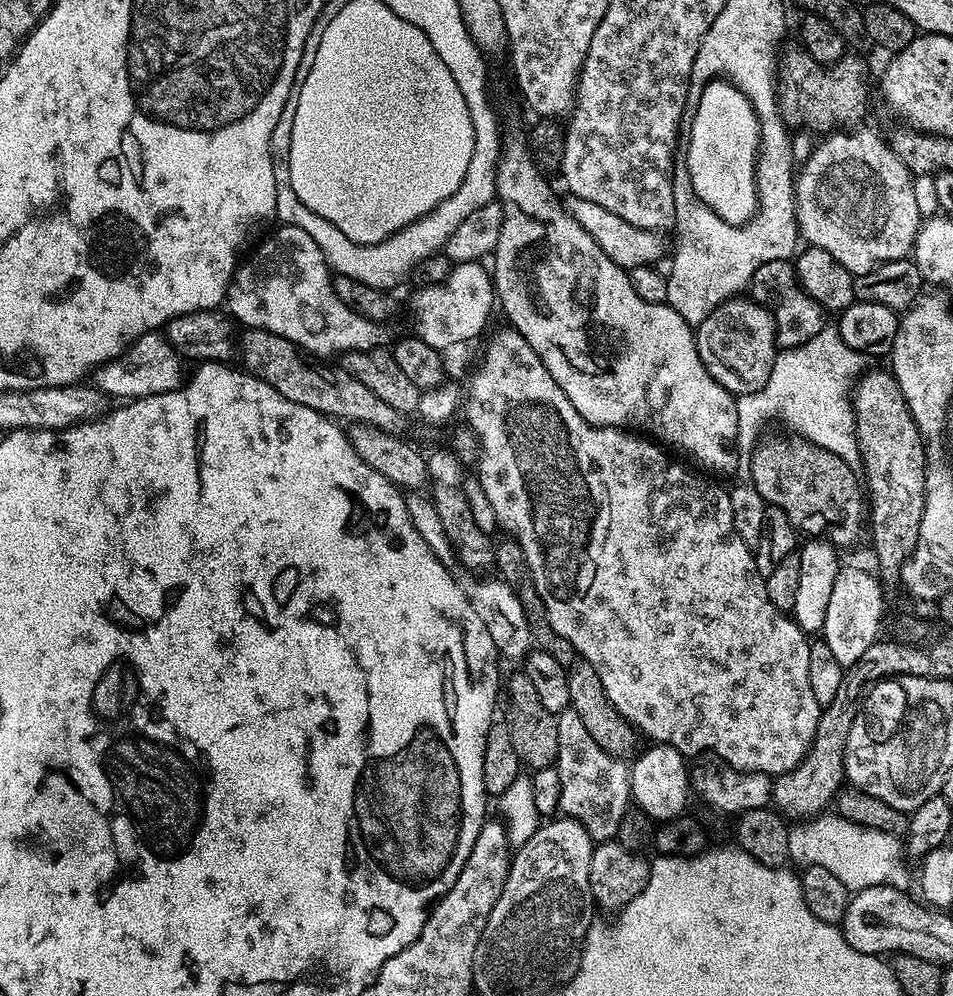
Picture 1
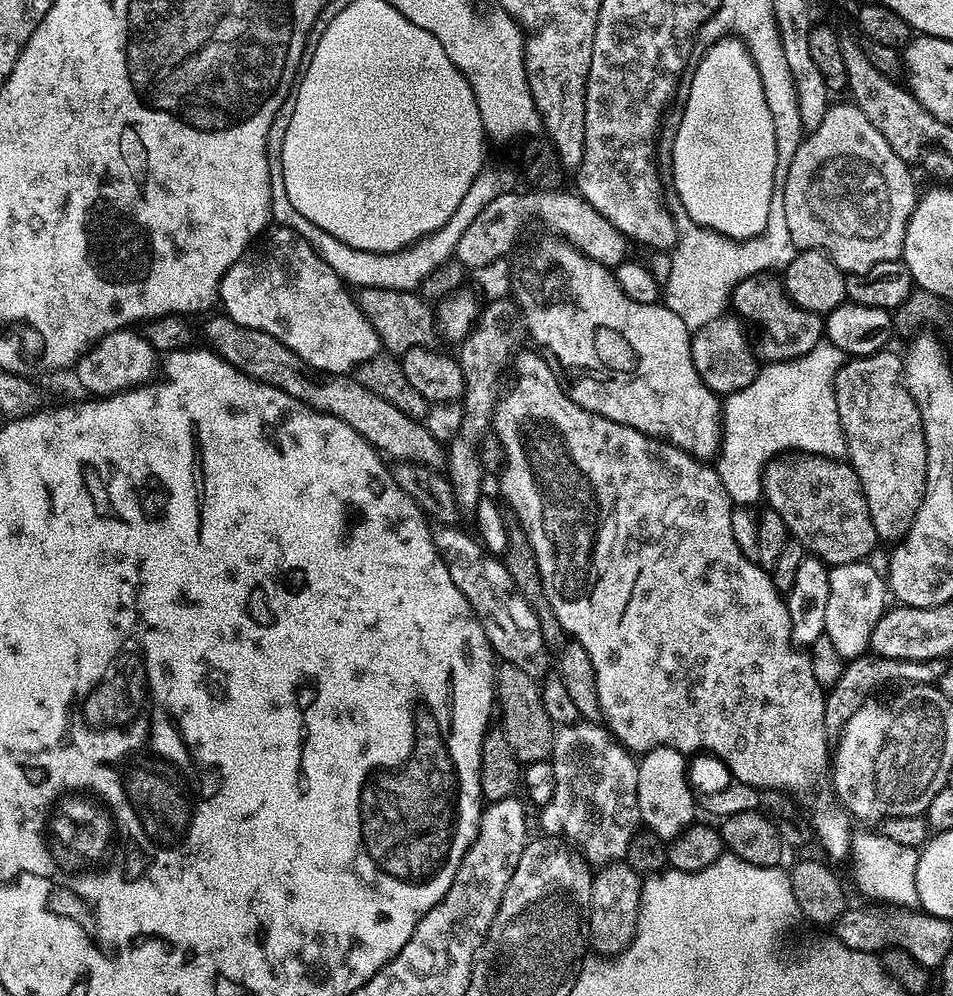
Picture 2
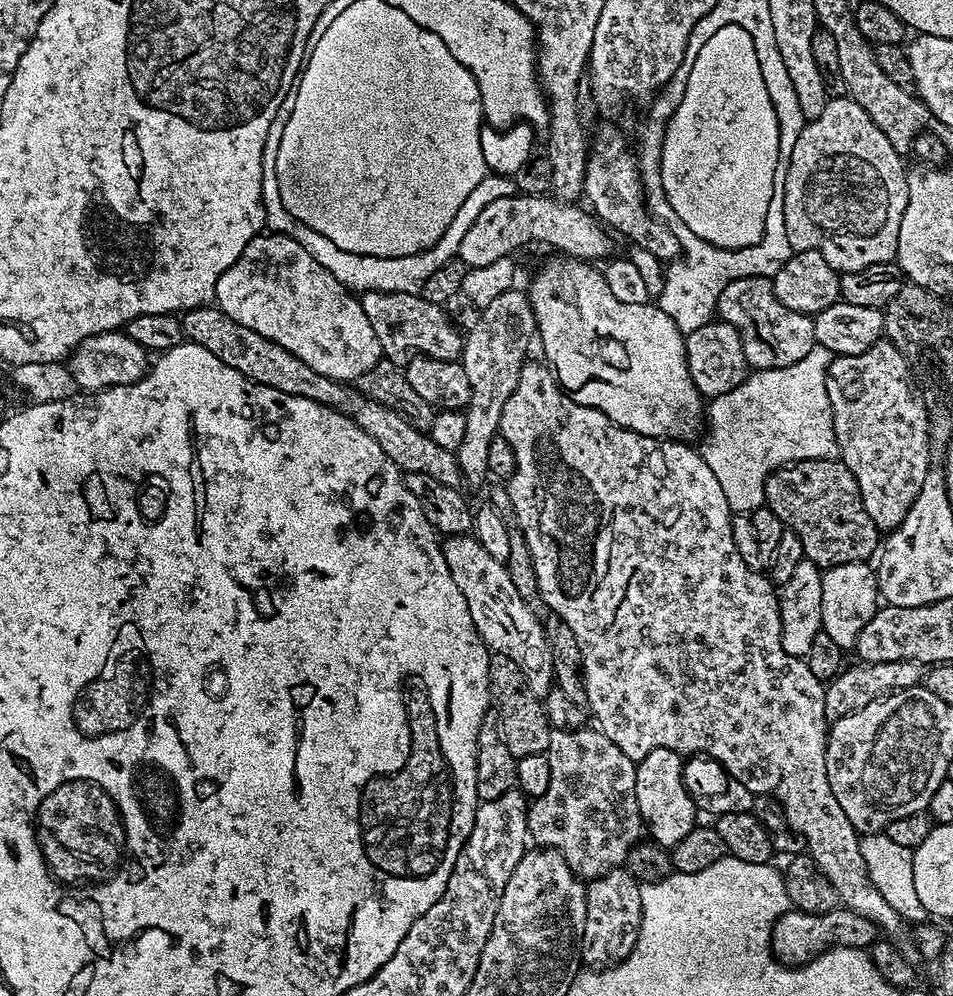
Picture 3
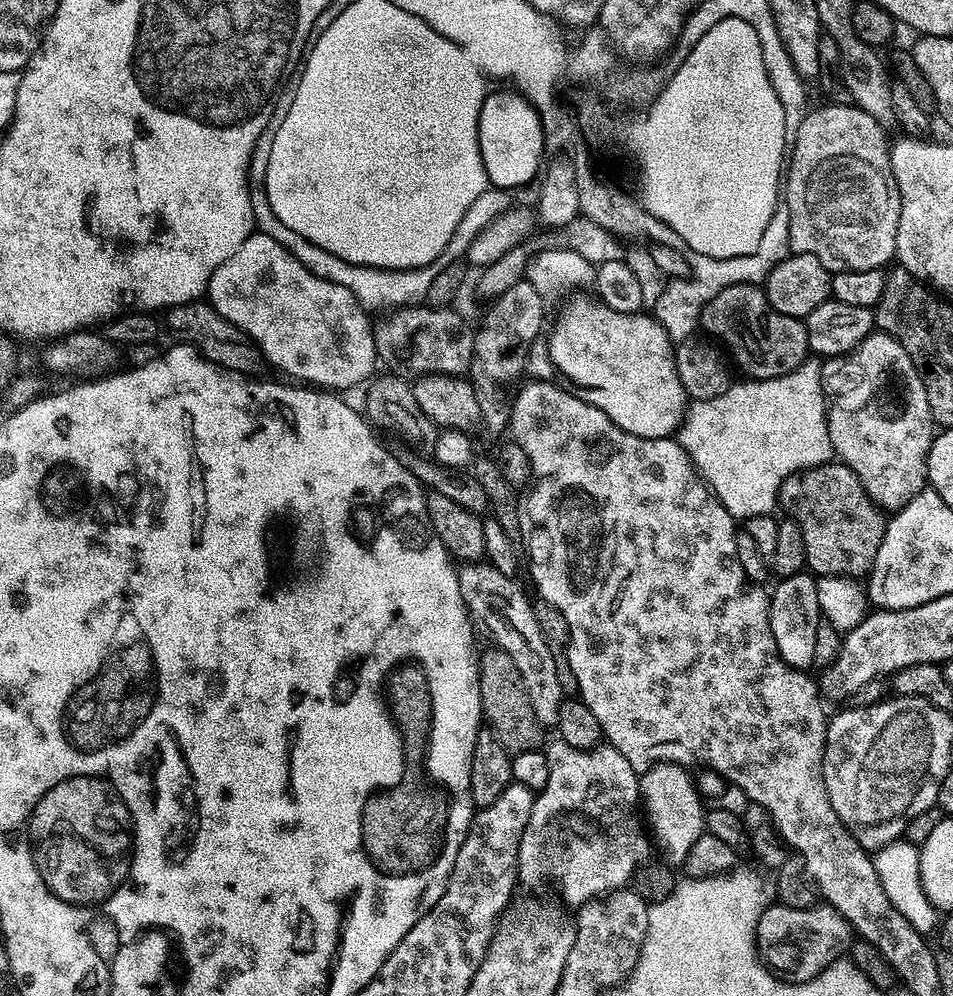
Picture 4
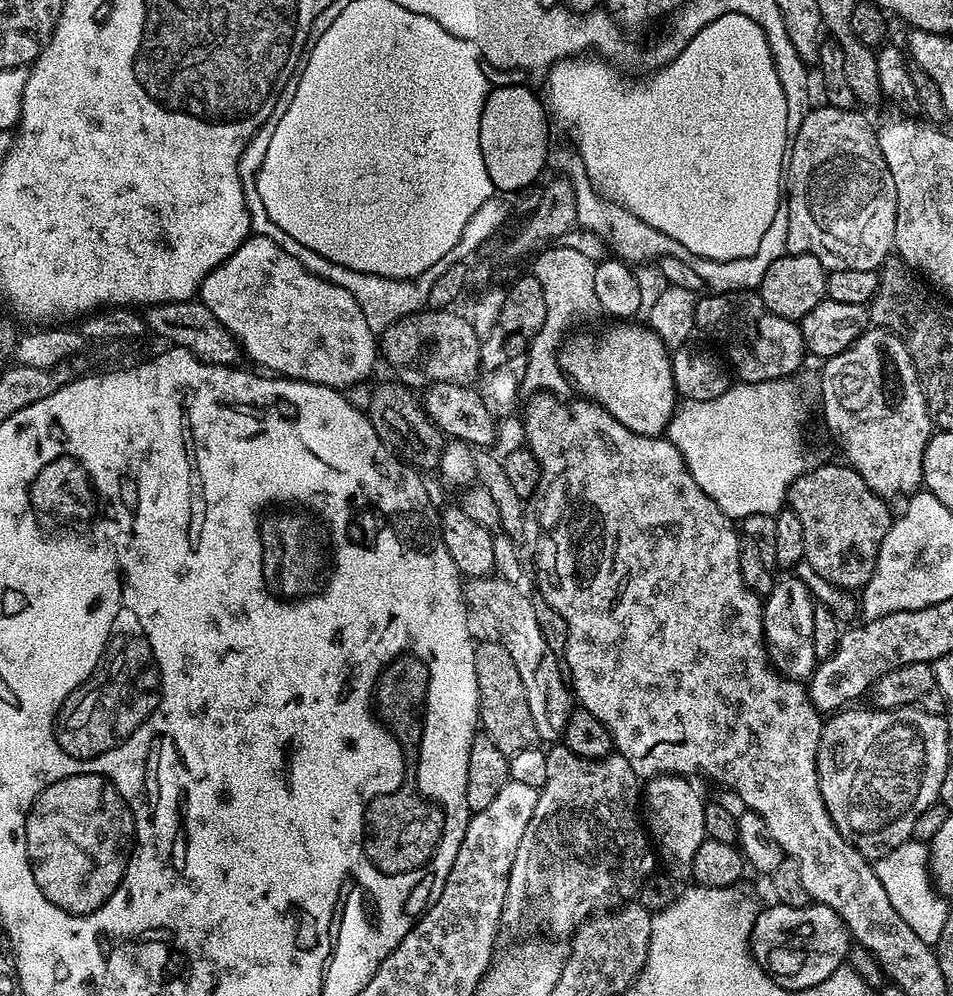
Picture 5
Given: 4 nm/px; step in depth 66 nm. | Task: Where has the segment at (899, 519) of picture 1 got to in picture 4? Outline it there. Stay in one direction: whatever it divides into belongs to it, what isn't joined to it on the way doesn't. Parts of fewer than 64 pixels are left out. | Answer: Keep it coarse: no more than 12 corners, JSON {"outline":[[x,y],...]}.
{"outline":[[876,330],[822,375],[833,453],[888,514],[934,435],[910,354]]}

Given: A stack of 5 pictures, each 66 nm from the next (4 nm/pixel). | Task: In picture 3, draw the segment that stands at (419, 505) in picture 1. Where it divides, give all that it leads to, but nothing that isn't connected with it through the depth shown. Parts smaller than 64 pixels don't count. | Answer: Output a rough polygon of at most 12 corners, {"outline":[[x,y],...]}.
{"outline":[[475,538],[440,549],[470,618],[538,697],[554,687],[545,625]]}

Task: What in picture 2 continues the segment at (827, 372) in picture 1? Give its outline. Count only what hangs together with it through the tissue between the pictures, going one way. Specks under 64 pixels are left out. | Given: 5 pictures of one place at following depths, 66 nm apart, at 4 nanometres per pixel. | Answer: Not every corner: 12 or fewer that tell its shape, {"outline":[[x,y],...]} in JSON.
{"outline":[[838,346],[727,393],[714,467],[733,505],[795,450],[844,460]]}

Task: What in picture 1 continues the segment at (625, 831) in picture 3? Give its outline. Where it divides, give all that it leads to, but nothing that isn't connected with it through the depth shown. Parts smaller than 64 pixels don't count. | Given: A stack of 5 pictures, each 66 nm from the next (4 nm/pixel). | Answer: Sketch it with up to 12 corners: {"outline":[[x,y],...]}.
{"outline":[[559,713],[559,811],[593,841],[630,811],[629,765]]}

